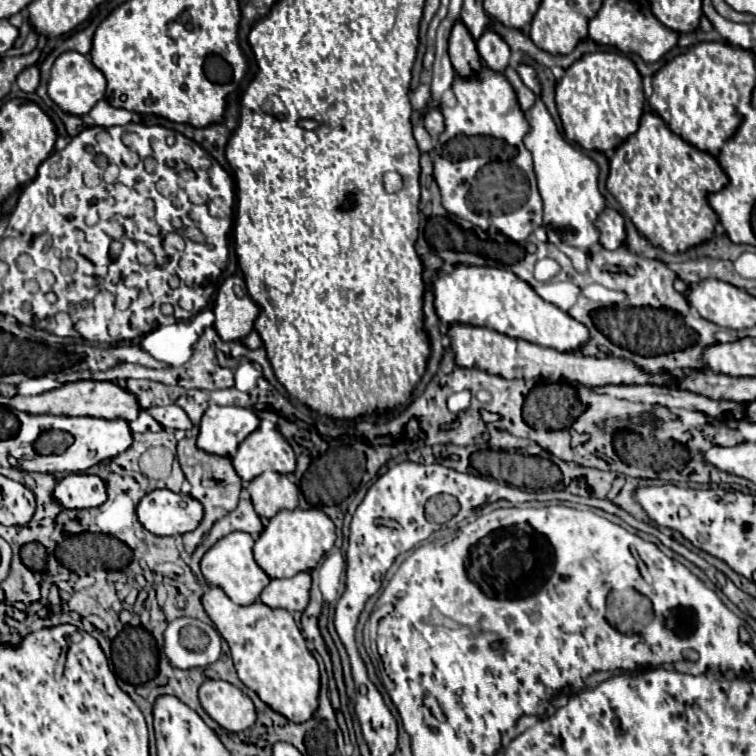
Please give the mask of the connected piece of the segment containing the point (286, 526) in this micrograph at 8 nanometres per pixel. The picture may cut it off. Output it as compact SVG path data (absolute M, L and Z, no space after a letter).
M292 509L280 511L268 521L262 535L254 543L254 559L266 571L268 577L294 577L296 573L310 571L322 559L326 551L332 549L336 533L334 523L324 511L318 509Z

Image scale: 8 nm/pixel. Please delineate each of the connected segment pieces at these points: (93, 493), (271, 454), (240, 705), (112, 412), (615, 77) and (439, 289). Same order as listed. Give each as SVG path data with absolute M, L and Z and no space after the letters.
M66 475L54 487L54 499L66 509L90 509L106 501L106 487L96 475Z
M256 429L238 447L232 457L236 473L250 481L266 469L278 473L294 473L296 457L290 443L278 429Z
M206 679L200 687L200 703L204 711L230 733L240 733L256 721L252 699L226 681Z
M74 381L66 383L58 389L46 391L36 397L20 397L14 395L10 399L10 409L24 411L30 415L90 415L90 417L104 417L104 419L124 419L134 421L138 417L138 401L126 389L118 387L116 383L102 383L102 381Z
M586 53L566 69L562 81L556 85L556 107L568 139L580 143L584 149L616 149L622 139L638 129L644 111L642 75L622 53Z
M454 267L450 275L436 275L434 277L434 307L444 325L452 323L470 323L478 327L492 327L498 333L504 333L514 339L524 339L530 343L536 343L540 347L552 347L556 351L578 351L588 341L588 327L576 319L572 319L566 311L558 309L556 305L542 301L534 289L528 283L522 283L512 271L498 269L498 267Z

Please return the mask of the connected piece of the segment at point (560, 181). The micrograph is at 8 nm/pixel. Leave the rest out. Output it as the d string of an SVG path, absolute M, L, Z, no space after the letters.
M520 63L516 67L522 83L536 93L536 103L526 111L530 131L524 139L528 151L534 157L534 171L538 177L538 189L544 201L544 231L554 233L562 243L590 253L594 245L600 245L600 231L596 229L598 215L606 209L606 201L598 191L598 165L586 153L570 145L558 131L552 115L542 101L542 87L532 65Z

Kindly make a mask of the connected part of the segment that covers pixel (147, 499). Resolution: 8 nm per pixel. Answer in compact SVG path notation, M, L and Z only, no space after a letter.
M168 489L146 493L136 513L142 527L158 537L194 531L202 521L202 505L194 497Z

